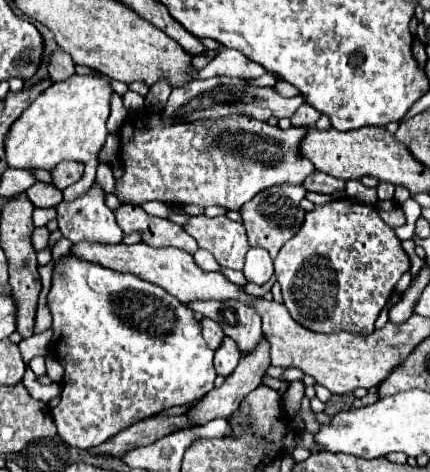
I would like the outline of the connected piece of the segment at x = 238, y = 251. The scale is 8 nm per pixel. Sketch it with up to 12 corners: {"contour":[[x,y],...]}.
{"contour":[[189,217],[183,229],[221,267],[243,269],[245,227],[229,217]]}

